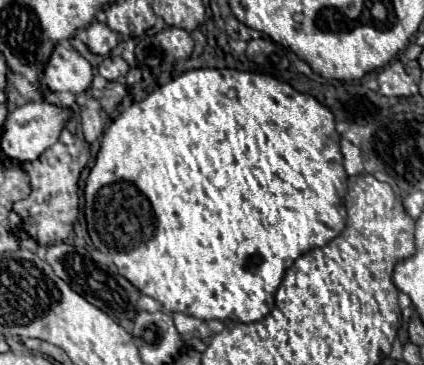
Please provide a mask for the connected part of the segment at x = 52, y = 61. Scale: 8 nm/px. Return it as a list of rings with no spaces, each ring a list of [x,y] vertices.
[[[57,44],[45,64],[39,82],[51,92],[67,90],[71,94],[81,94],[91,86],[91,72],[91,64],[77,50],[63,48],[61,44]]]

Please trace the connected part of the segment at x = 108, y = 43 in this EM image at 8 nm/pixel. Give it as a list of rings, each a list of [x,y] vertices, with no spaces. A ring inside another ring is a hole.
[[[93,22],[89,28],[87,28],[87,48],[93,52],[93,54],[99,54],[99,56],[107,56],[119,42],[117,34],[113,30],[109,30],[103,22]]]

